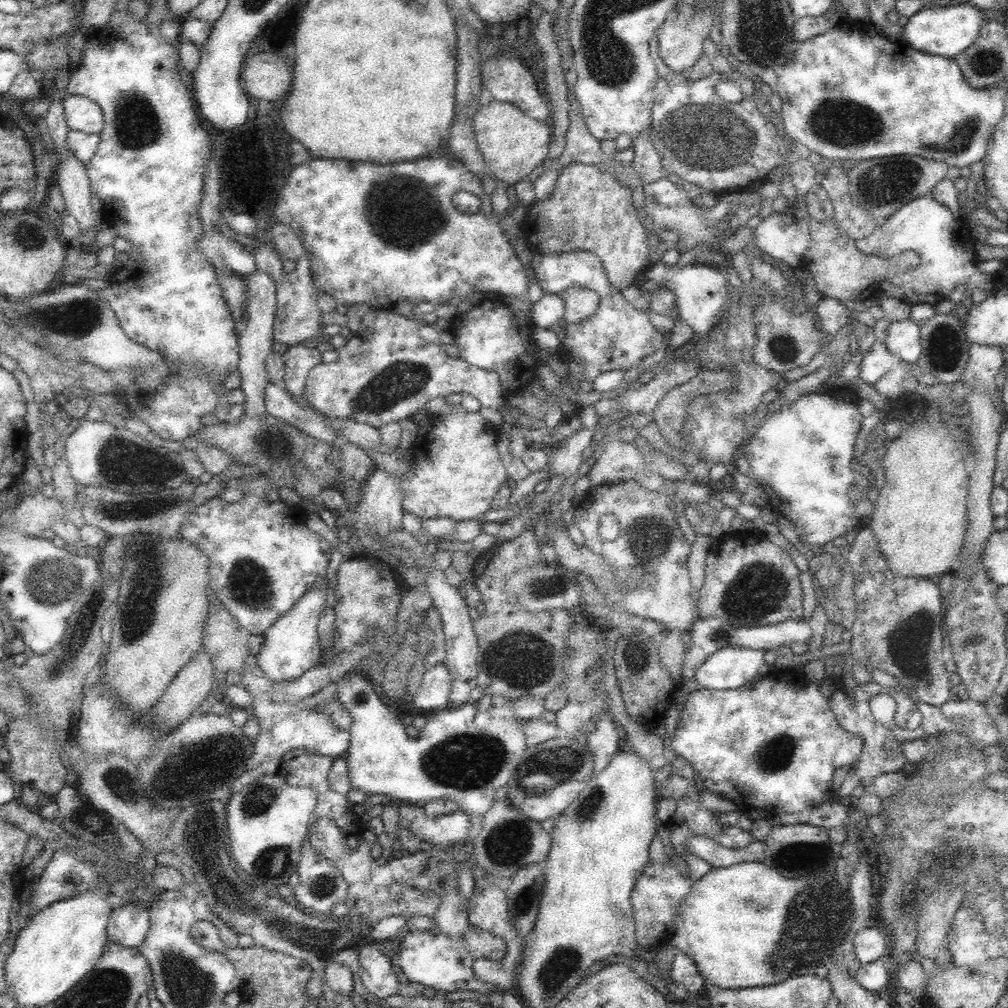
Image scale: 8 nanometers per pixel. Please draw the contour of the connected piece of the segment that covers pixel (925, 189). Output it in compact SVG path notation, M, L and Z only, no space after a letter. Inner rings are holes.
M888 156L880 159L860 160L848 172L850 197L854 206L860 207L878 222L884 222L911 200L923 198L946 179L949 167L942 162L924 159L920 156Z

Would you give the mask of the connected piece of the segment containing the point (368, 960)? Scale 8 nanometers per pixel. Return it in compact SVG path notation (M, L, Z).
M374 941L357 950L360 970L359 975L370 994L378 996L381 1004L385 998L397 994L398 978L392 969L392 963L386 954L380 953Z

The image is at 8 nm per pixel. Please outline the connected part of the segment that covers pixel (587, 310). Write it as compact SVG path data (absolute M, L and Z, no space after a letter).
M576 285L568 286L559 296L565 304L564 325L575 327L581 322L594 319L598 312L599 295L588 288Z

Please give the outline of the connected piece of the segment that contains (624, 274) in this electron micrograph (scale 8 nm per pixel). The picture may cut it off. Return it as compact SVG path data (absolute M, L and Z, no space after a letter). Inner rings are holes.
M578 164L566 165L558 178L556 187L550 196L542 200L535 199L526 208L526 218L520 224L528 246L533 254L564 254L582 250L596 254L602 261L608 281L618 291L639 285L644 280L648 268L652 266L650 258L655 253L648 249L648 232L640 222L639 210L634 208L632 188L617 180L615 172L603 170L601 166Z

